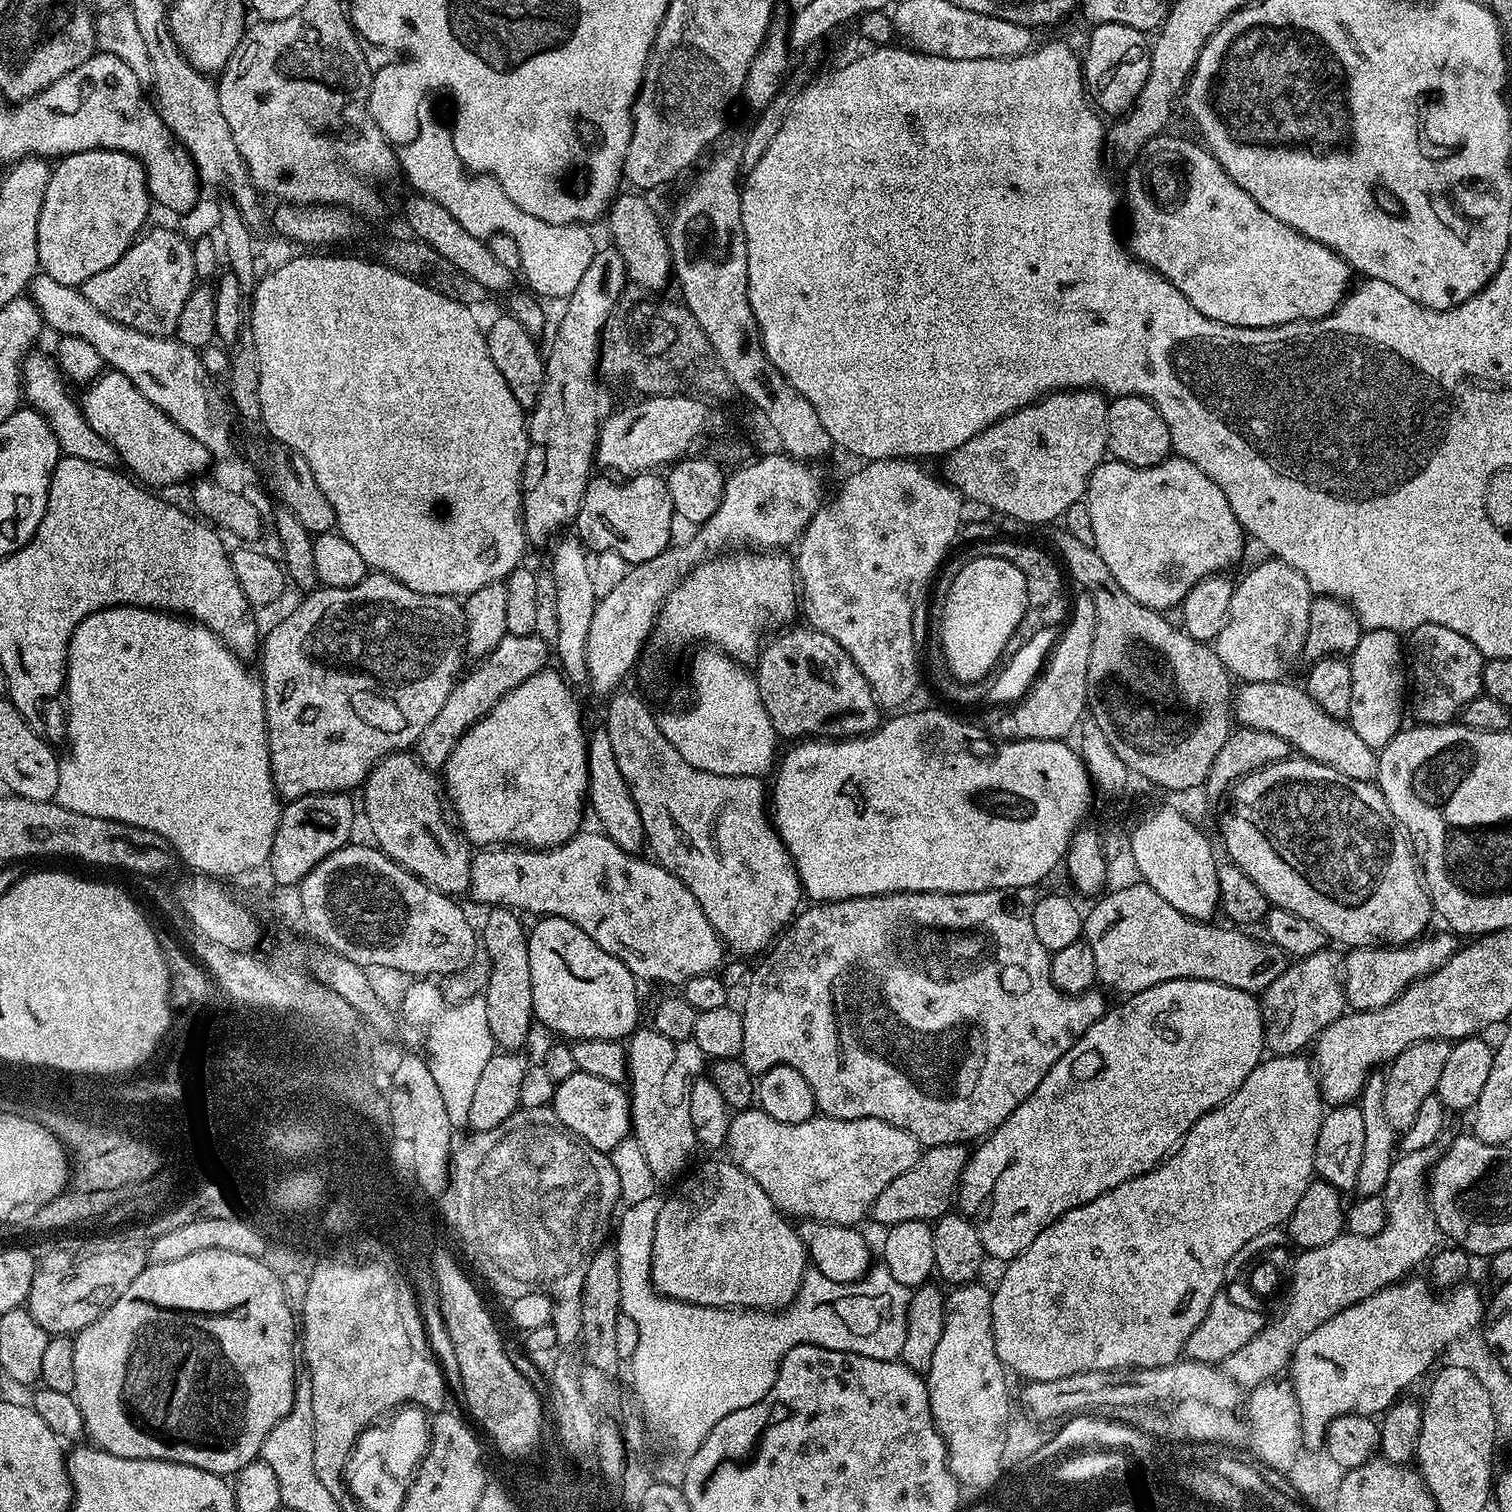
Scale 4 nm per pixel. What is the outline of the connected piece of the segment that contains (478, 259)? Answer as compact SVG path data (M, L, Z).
M412 194L409 197L404 204L404 220L408 223L409 230L412 231L409 233L415 239L438 250L438 254L442 254L446 262L454 262L454 266L458 266L462 274L474 278L474 282L478 282L478 286L482 286L485 293L504 291L507 293L513 287L511 284L514 274L506 270L506 266L500 265L494 258L494 254L490 254L487 243L481 237L470 234L461 224L454 222L454 217L446 214L446 210L438 206L438 202L419 194Z

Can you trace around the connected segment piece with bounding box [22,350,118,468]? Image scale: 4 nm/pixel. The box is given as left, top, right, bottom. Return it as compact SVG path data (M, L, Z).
M39 350L25 355L22 369L23 399L35 411L44 413L48 425L52 427L52 433L58 442L61 453L65 456L82 458L86 462L101 464L107 468L113 467L118 460L114 446L110 446L110 442L106 442L106 438L102 438L102 434L94 434L90 422L86 422L79 403L75 399L72 401L67 387L69 388L69 385L60 371L60 365L51 355L43 356Z

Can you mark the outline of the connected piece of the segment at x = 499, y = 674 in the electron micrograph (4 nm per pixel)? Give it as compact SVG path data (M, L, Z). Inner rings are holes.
M540 634L531 636L509 636L502 638L498 646L489 652L487 656L479 661L480 664L469 676L463 675L457 679L456 685L450 690L450 698L446 698L442 710L438 710L438 715L422 730L422 734L417 738L414 745L414 755L424 768L433 770L443 769L445 762L450 758L454 746L466 735L475 724L495 706L505 694L514 690L526 678L534 674L545 671L549 656L550 644L540 637Z

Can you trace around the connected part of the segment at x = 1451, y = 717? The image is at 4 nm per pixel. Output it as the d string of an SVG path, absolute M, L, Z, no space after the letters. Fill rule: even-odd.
M1423 624L1407 633L1406 664L1410 669L1410 700L1412 696L1412 712L1417 716L1415 719L1422 724L1453 723L1470 701L1482 695L1485 659L1486 657L1478 650L1478 646L1470 642L1470 638L1462 638L1462 634L1450 630L1450 626Z

